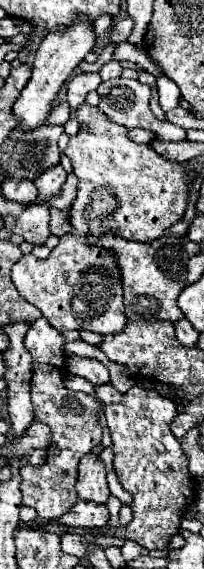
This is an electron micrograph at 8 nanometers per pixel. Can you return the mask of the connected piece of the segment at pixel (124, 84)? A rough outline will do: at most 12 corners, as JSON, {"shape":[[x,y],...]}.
{"shape":[[102,82],[98,108],[116,124],[180,142],[186,130],[150,112],[150,86]]}

